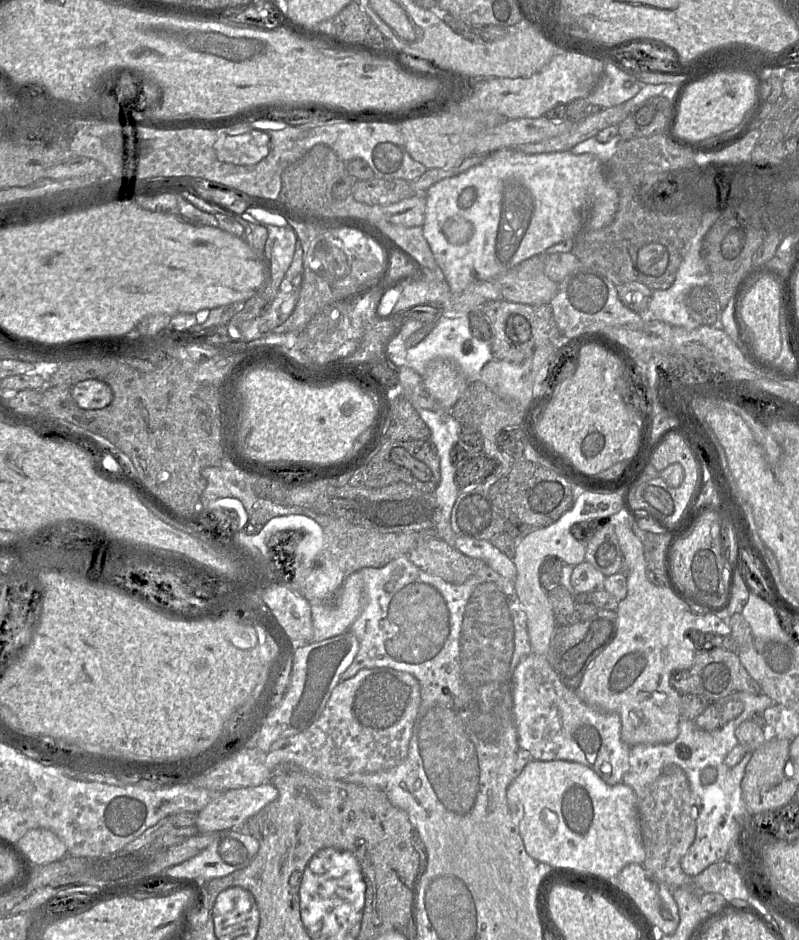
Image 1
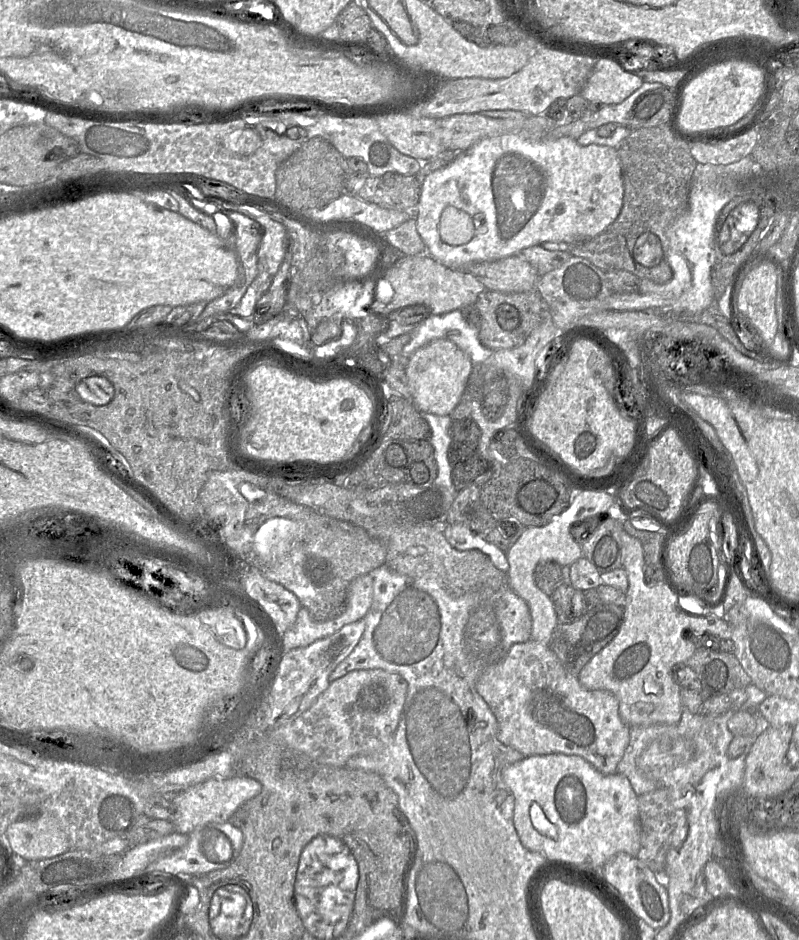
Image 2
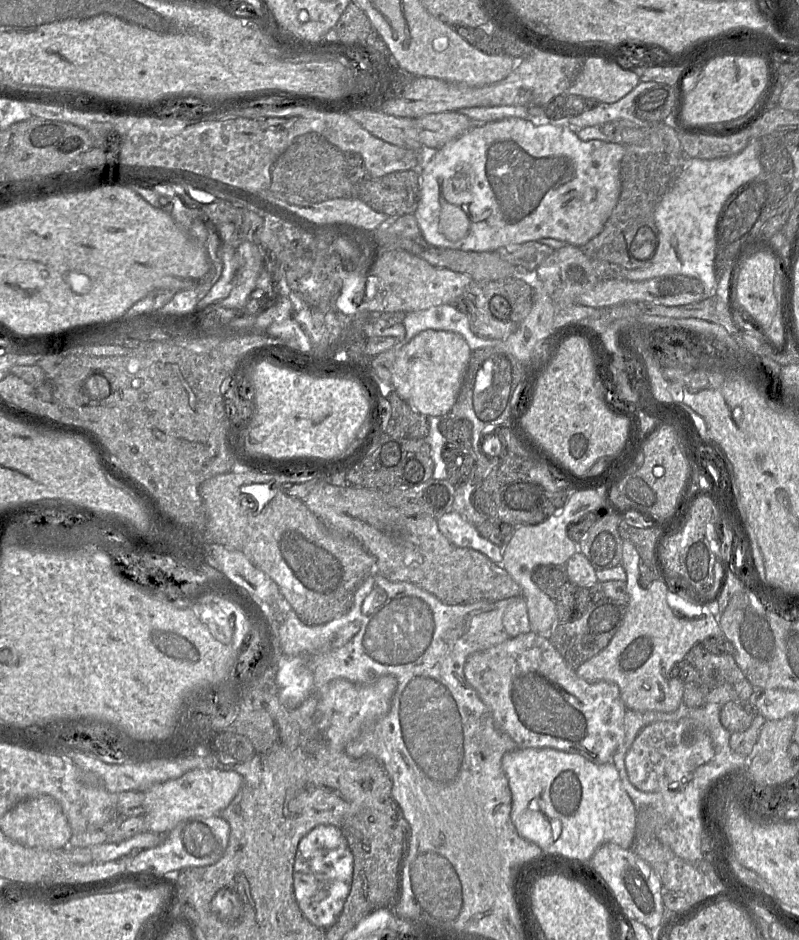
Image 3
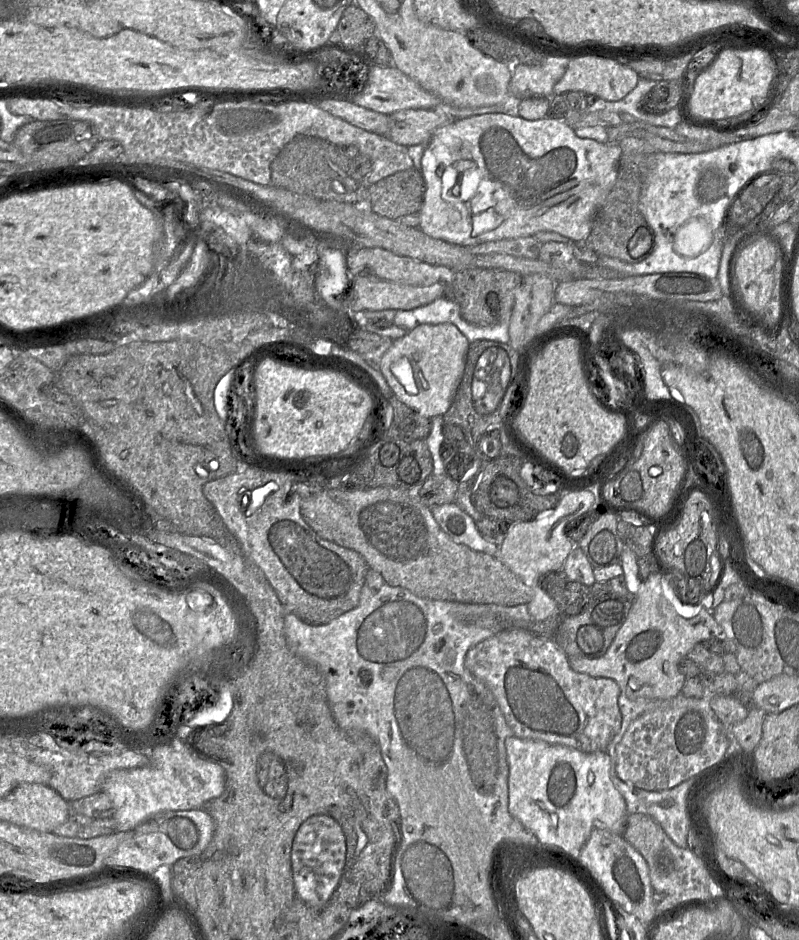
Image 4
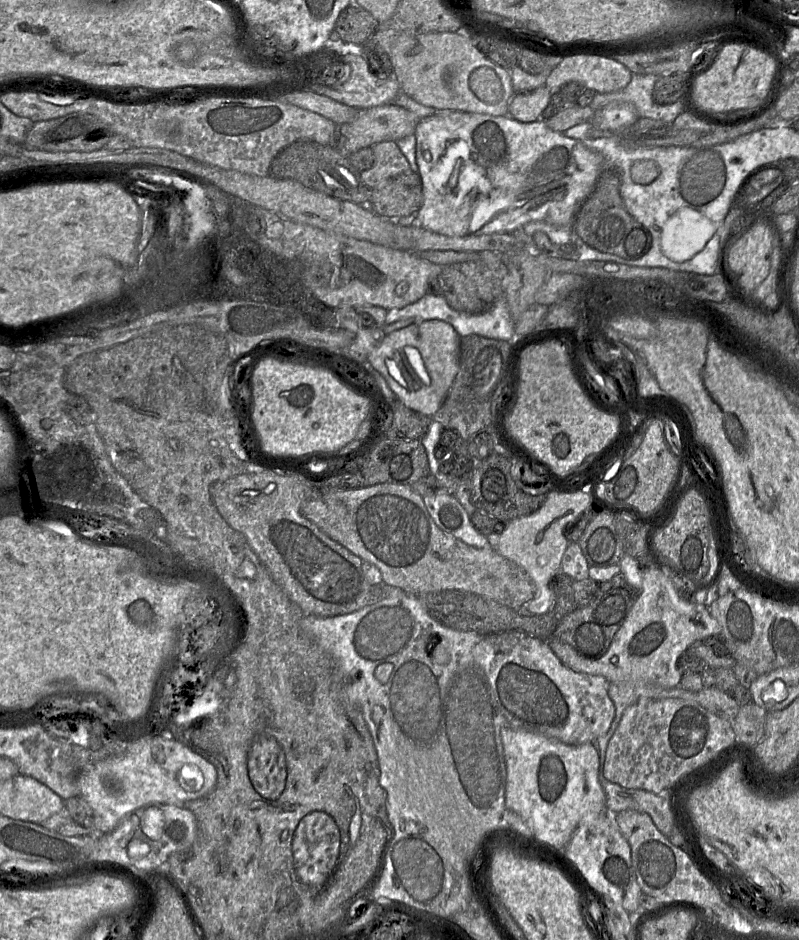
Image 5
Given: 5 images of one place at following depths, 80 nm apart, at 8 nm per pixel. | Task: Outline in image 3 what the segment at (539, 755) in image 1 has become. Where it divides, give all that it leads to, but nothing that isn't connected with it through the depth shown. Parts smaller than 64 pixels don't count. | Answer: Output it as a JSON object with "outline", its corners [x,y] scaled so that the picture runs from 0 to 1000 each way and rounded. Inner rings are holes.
{"outline":[[[667,671],[636,679],[589,696],[583,702],[581,717],[616,760],[621,772],[637,782],[648,796],[691,796],[725,802],[747,813],[766,812],[782,781],[785,754],[775,731],[762,724],[737,726],[725,720],[687,679]]]}

